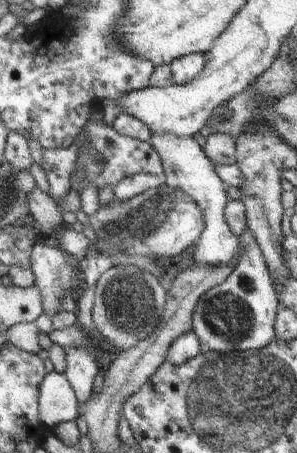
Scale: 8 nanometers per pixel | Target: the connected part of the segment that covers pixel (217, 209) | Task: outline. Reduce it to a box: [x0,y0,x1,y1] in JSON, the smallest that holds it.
[149,133,240,265]

